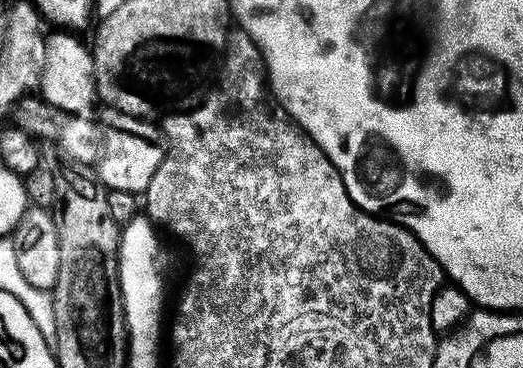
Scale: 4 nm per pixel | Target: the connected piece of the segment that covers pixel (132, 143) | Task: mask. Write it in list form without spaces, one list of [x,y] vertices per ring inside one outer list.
[[[119,116],[115,120],[115,129],[105,136],[105,151],[97,161],[97,179],[104,188],[113,191],[127,191],[134,194],[146,193],[157,166],[167,157],[165,132],[151,120],[142,120],[139,116]]]

